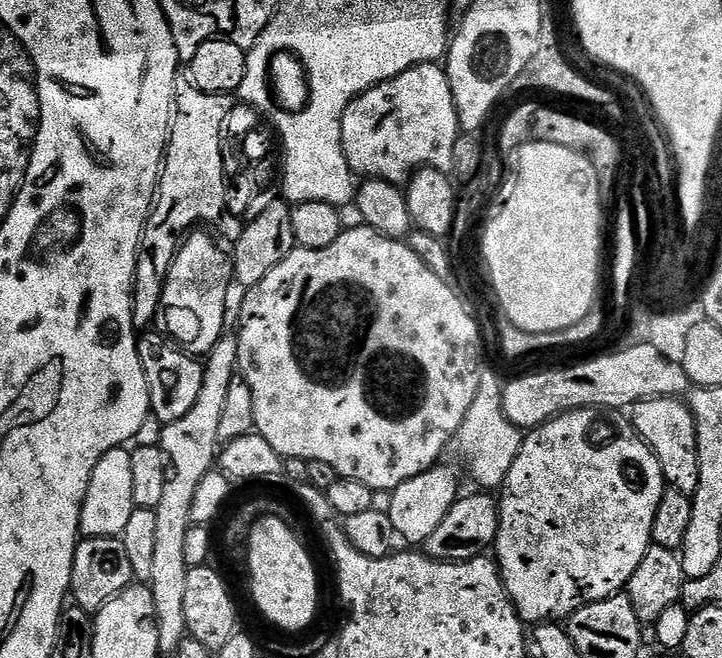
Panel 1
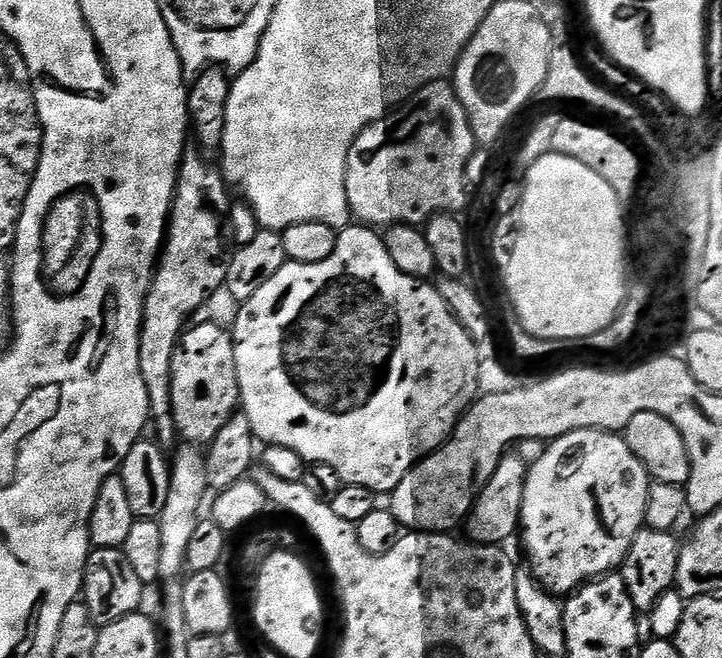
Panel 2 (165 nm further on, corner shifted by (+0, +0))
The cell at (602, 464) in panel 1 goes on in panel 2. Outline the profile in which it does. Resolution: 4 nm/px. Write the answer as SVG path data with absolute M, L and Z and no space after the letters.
M579 428L573 432L567 432L565 436L560 436L547 445L548 448L535 461L531 461L528 477L526 478L526 490L522 494L522 514L520 515L520 528L522 536L524 532L524 548L528 551L528 564L533 576L537 582L543 586L547 592L553 594L571 594L580 587L581 584L611 573L613 570L619 569L624 563L626 554L630 550L630 546L634 542L634 538L645 527L644 515L646 514L646 498L648 497L648 486L650 477L646 466L642 466L640 459L634 454L634 450L630 450L630 446L624 440L623 435L606 432L603 428Z

